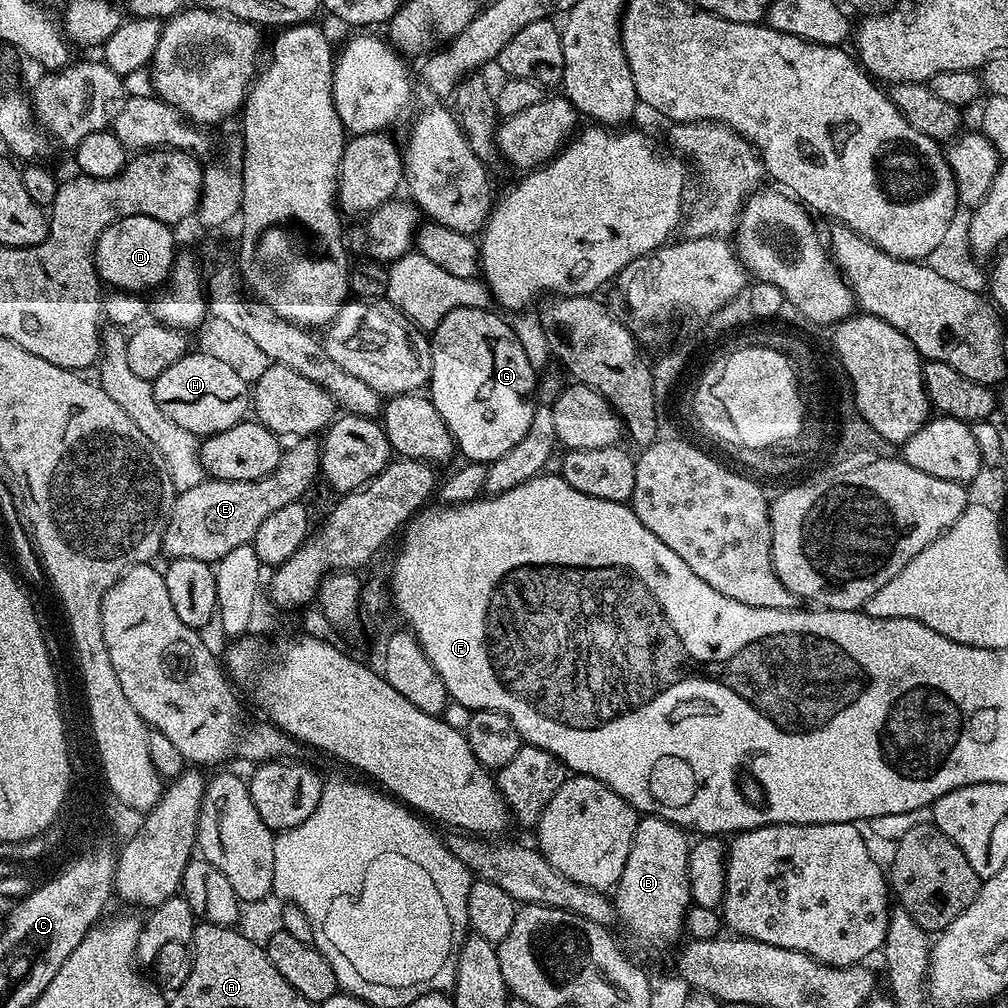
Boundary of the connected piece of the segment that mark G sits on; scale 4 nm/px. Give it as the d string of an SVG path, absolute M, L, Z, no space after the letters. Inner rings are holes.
M484 306L450 310L430 336L430 399L434 410L438 410L442 422L446 422L459 455L461 452L465 461L486 465L502 458L506 450L514 450L514 446L526 438L526 430L530 430L530 422L534 422L534 410L538 407L538 375L532 369L532 360L523 342L499 316L499 311L488 311L492 310Z

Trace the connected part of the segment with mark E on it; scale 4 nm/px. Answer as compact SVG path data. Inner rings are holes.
M300 438L295 441L292 449L281 455L278 466L269 476L263 476L257 480L218 480L205 478L200 484L179 493L172 507L172 513L166 526L164 535L163 555L172 560L178 558L198 558L209 562L218 562L230 550L234 550L243 544L252 544L258 534L258 526L274 514L274 510L282 510L282 506L303 501L304 495L312 488L312 483L318 480L320 470L320 446L321 441L316 438Z

